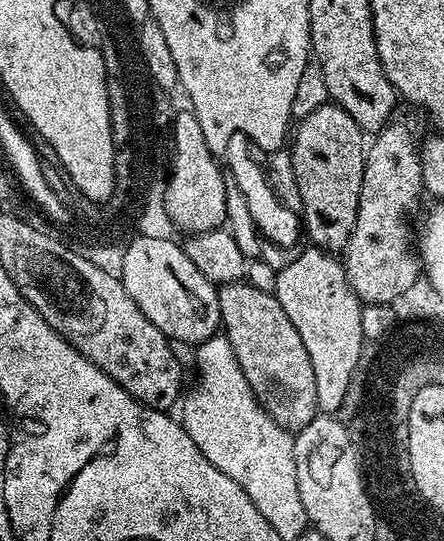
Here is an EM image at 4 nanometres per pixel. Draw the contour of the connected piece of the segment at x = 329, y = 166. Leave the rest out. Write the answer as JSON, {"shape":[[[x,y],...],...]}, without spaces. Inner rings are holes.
{"shape":[[[327,101],[295,124],[290,152],[304,206],[303,230],[321,251],[343,252],[358,217],[358,197],[362,193],[366,154],[365,132],[361,131],[354,117],[346,113],[346,109]]]}

